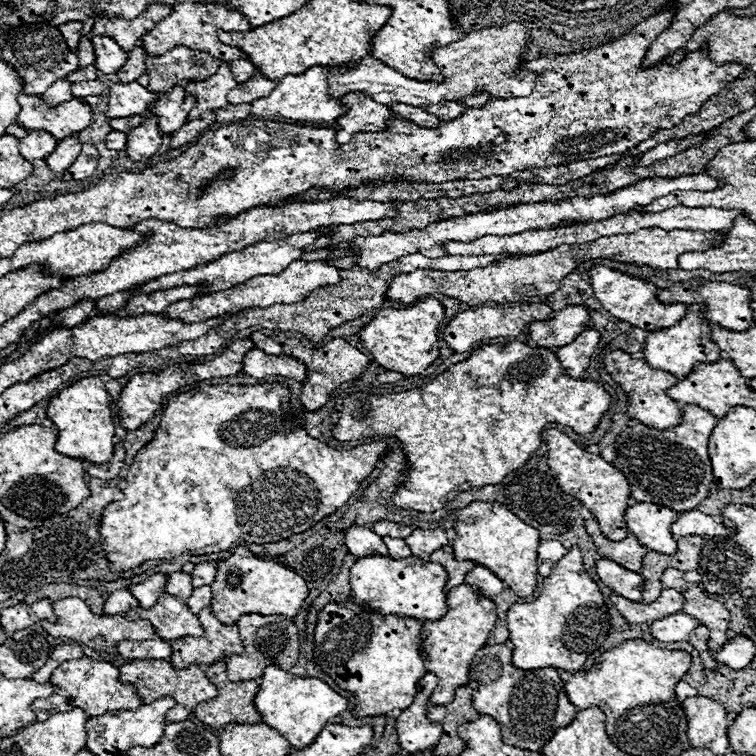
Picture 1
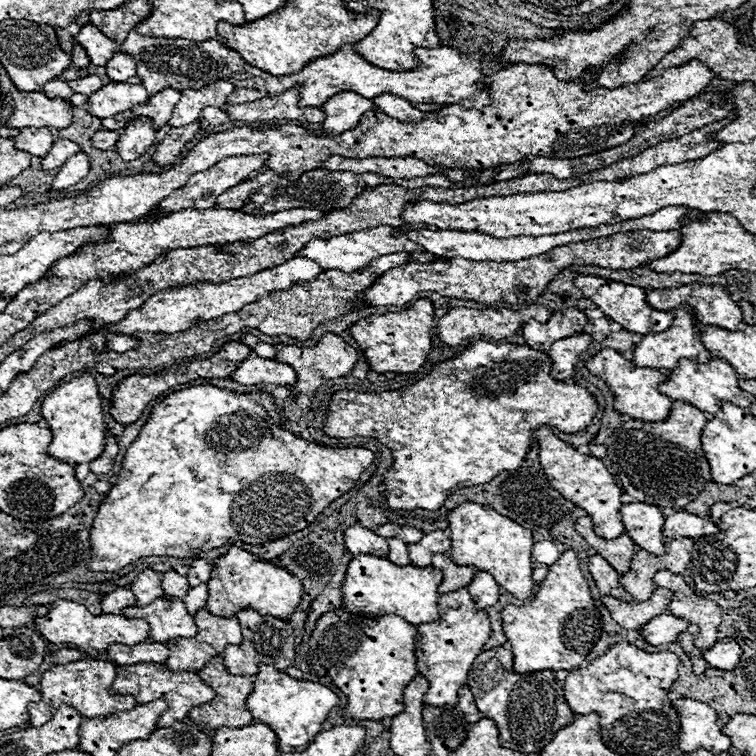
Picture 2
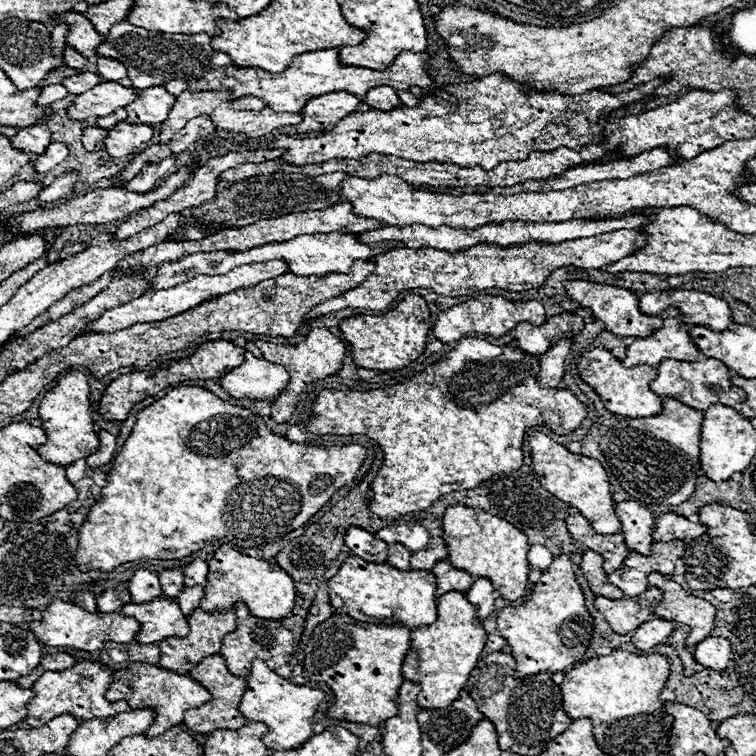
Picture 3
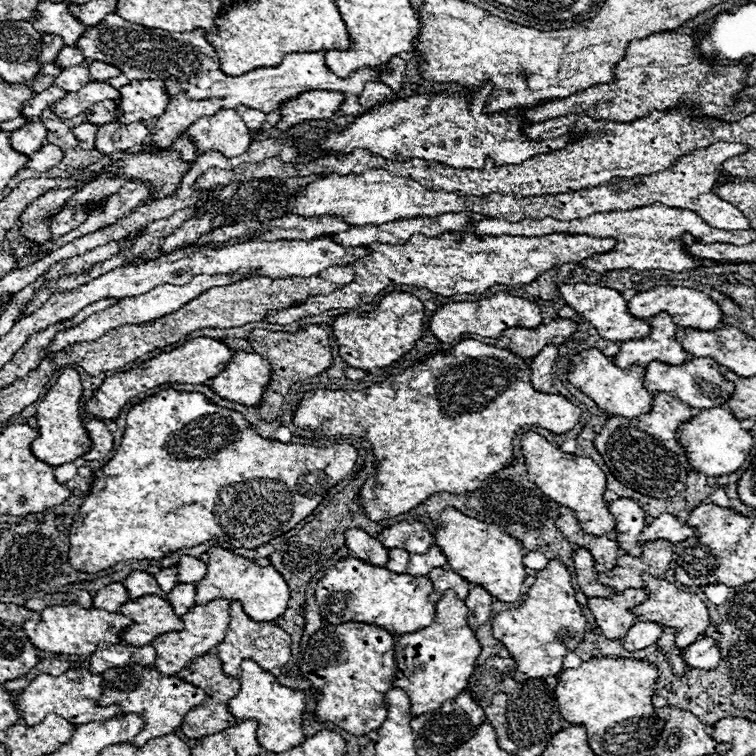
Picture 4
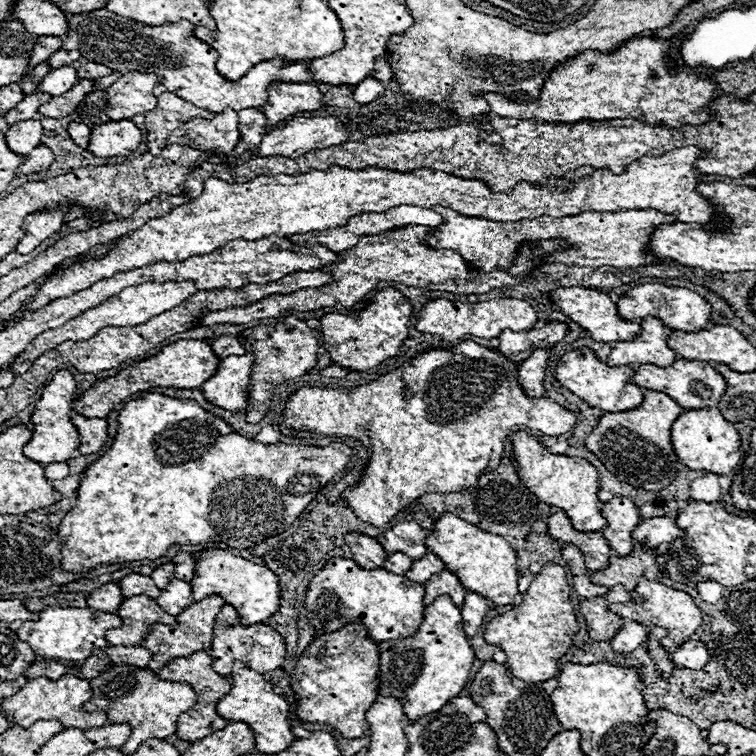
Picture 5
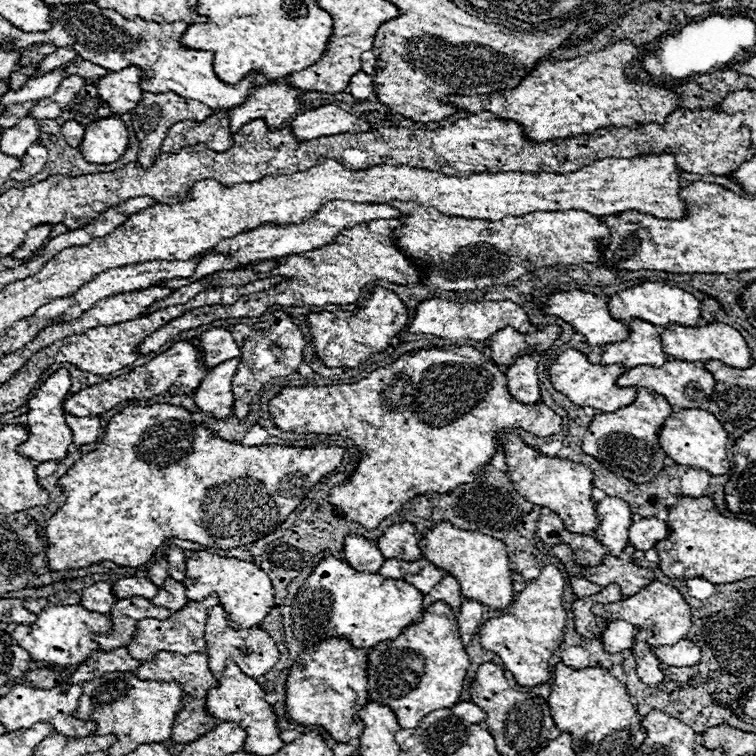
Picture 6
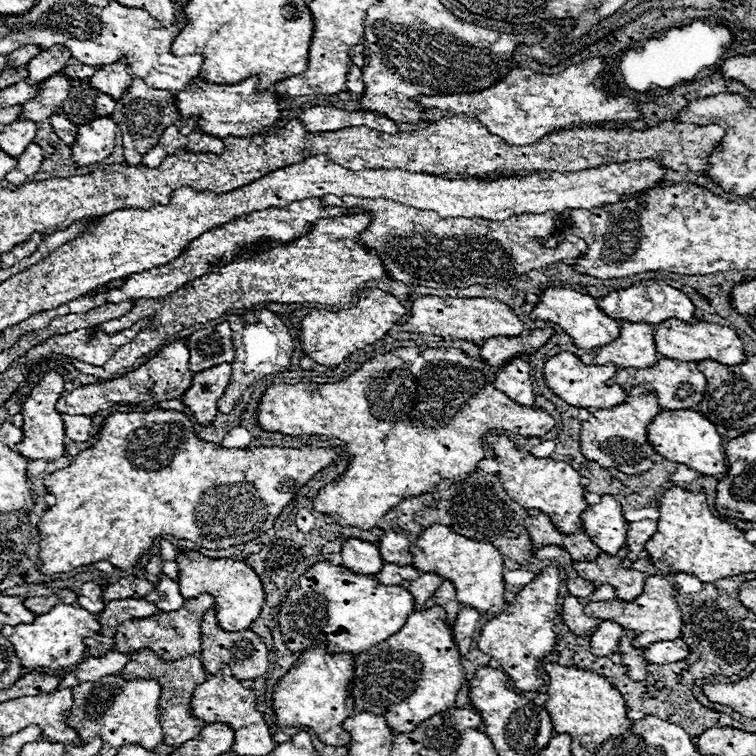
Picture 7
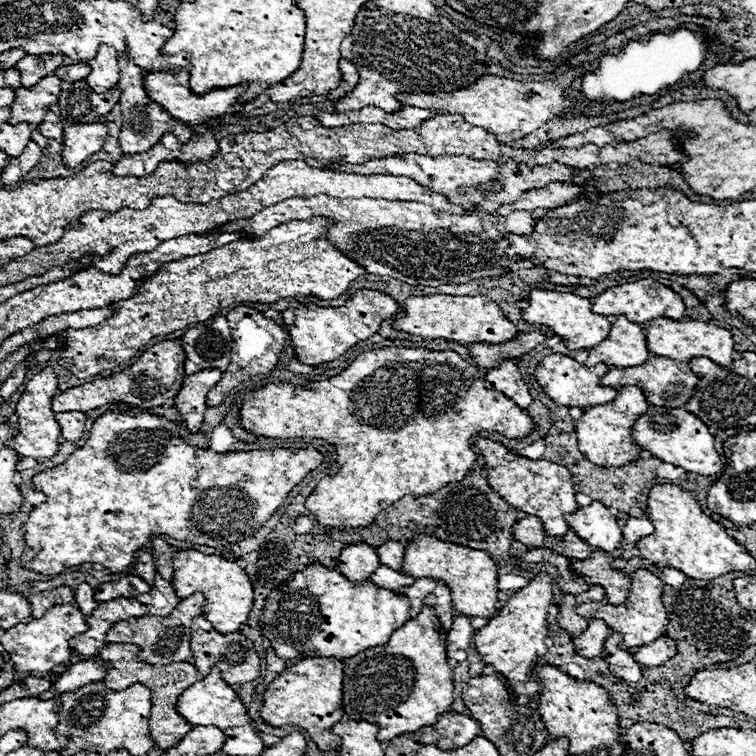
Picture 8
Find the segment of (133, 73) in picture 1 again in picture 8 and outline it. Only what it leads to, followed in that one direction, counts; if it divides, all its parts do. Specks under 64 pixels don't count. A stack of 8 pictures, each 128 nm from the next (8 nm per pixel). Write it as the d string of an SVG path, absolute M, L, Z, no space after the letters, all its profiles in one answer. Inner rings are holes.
M78 62L78 64L72 64L72 66L64 66L64 68L58 68L54 72L56 78L64 80L64 82L76 82L76 80L84 80L90 72L90 66L86 62Z

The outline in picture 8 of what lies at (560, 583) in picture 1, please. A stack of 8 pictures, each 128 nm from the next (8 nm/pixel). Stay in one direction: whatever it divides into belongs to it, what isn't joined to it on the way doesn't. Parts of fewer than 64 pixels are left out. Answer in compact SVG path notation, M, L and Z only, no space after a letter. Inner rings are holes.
M540 572L524 588L514 592L508 602L488 620L488 624L474 634L474 646L484 664L490 664L498 674L504 676L506 686L514 694L534 696L538 694L538 682L534 678L534 662L538 656L544 656L546 646L546 614L552 602L552 580L548 574Z

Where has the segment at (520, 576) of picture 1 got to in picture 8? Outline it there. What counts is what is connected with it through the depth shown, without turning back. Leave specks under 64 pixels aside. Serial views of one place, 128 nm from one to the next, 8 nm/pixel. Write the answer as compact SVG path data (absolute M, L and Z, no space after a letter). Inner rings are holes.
M416 534L404 550L404 566L400 572L408 572L412 578L432 576L442 582L452 592L452 610L466 616L492 618L496 614L496 594L498 594L498 572L496 564L488 556L488 552L464 548L458 544L442 542L428 534Z

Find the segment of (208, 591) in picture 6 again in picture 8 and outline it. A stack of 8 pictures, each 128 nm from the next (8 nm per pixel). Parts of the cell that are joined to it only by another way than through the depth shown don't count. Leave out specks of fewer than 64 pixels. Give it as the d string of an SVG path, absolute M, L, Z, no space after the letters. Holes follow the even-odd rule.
M180 550L172 558L174 564L174 578L172 588L176 588L176 596L188 598L194 592L202 592L206 598L204 606L204 618L216 628L220 634L232 634L238 632L240 626L248 620L248 614L252 610L254 592L248 574L236 564L216 554L202 554L198 550Z

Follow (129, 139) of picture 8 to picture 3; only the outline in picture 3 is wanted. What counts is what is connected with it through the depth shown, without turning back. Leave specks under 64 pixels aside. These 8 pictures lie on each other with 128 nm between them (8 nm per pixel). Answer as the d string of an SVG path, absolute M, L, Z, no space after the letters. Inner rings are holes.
M182 92L180 96L176 96L176 104L172 104L168 118L164 120L164 124L160 124L158 130L158 144L168 144L172 140L172 136L186 126L188 120L196 118L196 116L204 116L204 114L212 114L214 108L218 108L220 104L228 102L230 92Z

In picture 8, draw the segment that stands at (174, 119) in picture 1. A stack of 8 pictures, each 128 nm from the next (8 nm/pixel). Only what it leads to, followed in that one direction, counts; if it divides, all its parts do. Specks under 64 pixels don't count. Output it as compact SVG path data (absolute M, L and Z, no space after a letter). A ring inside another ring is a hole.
M100 44L96 56L92 56L92 60L86 60L88 66L92 68L92 72L86 76L88 86L102 94L108 88L114 88L118 84L118 52L114 48L108 48L106 44Z

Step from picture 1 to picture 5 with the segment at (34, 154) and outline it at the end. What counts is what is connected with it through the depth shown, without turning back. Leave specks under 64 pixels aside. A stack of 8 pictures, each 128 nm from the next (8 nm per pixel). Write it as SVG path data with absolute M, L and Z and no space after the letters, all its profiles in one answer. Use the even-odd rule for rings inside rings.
M22 120L10 126L10 130L6 132L6 144L12 152L16 152L18 156L28 156L32 152L32 148L36 148L40 144L40 136L42 136L44 128L38 120Z

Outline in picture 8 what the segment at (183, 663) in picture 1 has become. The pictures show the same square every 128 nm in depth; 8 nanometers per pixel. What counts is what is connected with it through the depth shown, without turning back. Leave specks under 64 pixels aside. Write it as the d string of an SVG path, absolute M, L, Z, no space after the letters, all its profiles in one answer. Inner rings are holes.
M200 592L194 593L172 610L168 616L140 616L140 618L130 618L116 622L108 634L106 642L124 642L124 644L134 644L140 648L140 660L148 664L172 664L176 660L190 660L192 650L190 650L190 624L192 618L200 616L204 608L204 595Z

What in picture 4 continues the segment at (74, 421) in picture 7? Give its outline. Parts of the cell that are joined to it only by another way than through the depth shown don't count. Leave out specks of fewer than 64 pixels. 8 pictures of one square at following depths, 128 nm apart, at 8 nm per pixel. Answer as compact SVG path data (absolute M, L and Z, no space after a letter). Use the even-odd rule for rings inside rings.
M84 420L84 428L88 428L88 436L92 440L90 450L84 454L84 460L100 460L114 448L114 436L102 420Z

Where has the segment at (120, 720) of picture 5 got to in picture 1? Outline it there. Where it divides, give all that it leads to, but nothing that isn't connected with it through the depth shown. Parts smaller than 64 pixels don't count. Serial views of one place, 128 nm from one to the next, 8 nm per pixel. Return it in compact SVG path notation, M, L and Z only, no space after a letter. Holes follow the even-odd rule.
M132 660L128 664L122 664L120 666L120 682L134 684L136 690L140 692L140 698L144 700L144 704L154 702L160 696L174 698L176 700L176 708L172 708L166 714L166 722L182 722L182 720L186 720L196 704L200 704L204 700L212 700L218 694L218 690L206 678L206 674L204 674L204 670L200 666L192 664L192 666L184 668L184 670L176 670L166 660Z

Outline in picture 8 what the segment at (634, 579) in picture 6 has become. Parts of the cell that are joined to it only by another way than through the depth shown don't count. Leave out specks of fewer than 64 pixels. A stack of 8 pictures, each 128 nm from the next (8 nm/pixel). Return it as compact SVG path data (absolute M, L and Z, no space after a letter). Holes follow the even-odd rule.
M594 550L590 554L590 558L586 560L576 560L572 558L572 570L578 576L584 576L584 580L588 580L588 584L598 584L604 588L606 592L606 602L608 604L624 604L628 598L628 576L624 576L622 572L614 570L610 566L612 562L612 554L610 552L598 552Z

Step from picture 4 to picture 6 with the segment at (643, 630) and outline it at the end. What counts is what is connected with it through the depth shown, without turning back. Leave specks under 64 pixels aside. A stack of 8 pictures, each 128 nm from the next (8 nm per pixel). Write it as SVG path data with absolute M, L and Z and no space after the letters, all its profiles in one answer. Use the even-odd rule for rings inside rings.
M610 622L602 634L602 646L608 654L622 652L624 648L632 648L634 634L638 630L628 622Z

